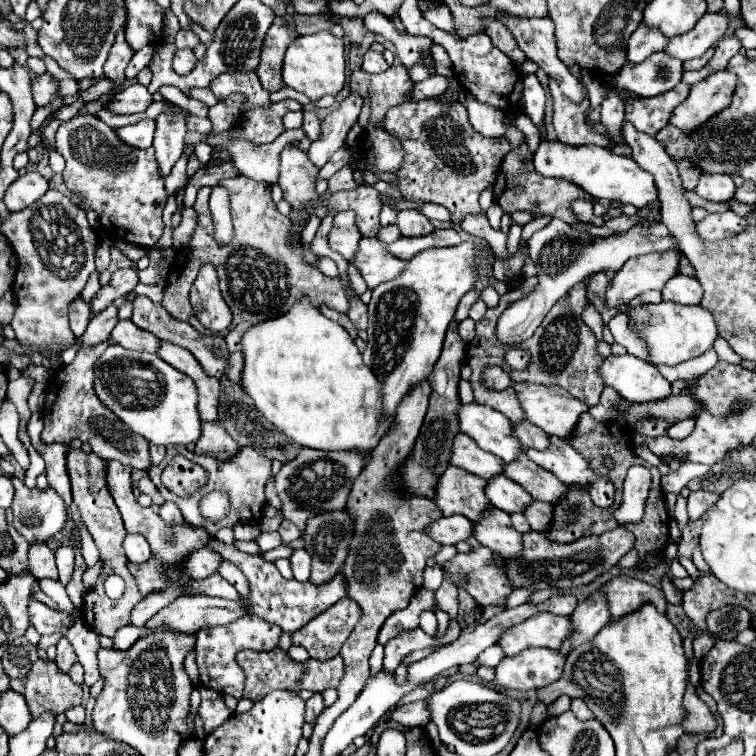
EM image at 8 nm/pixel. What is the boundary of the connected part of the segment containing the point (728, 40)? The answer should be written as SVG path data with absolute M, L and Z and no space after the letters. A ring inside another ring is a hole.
M724 36L724 38L718 42L716 52L714 52L714 56L710 58L710 62L708 62L702 70L696 70L696 72L684 72L682 82L686 82L686 84L696 84L696 82L708 78L708 76L714 74L714 72L726 70L730 58L732 58L734 54L738 54L738 52L740 52L740 42L738 42L734 36Z

